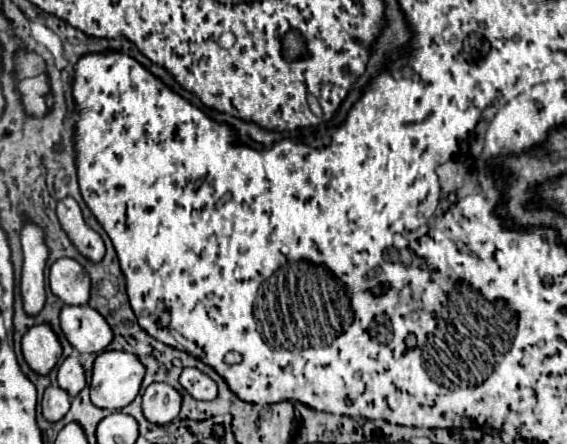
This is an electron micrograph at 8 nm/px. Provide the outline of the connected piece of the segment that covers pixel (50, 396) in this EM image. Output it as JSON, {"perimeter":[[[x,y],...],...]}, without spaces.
{"perimeter":[[[49,385],[43,395],[43,417],[47,421],[57,421],[69,411],[69,395],[57,385]]]}

